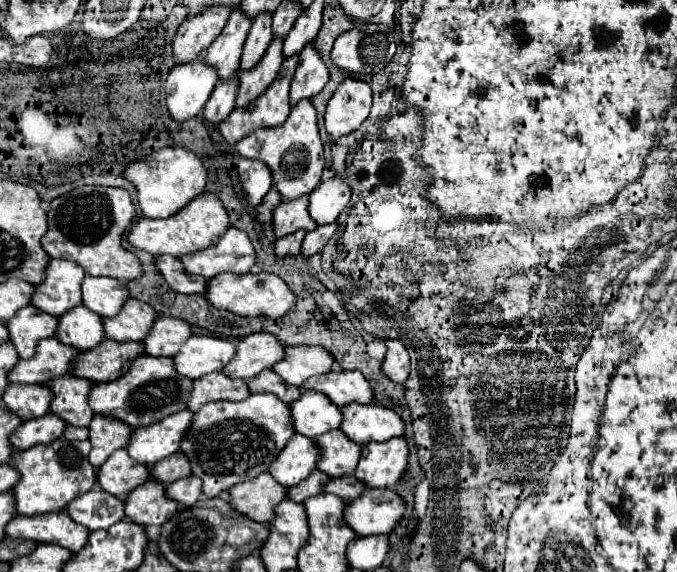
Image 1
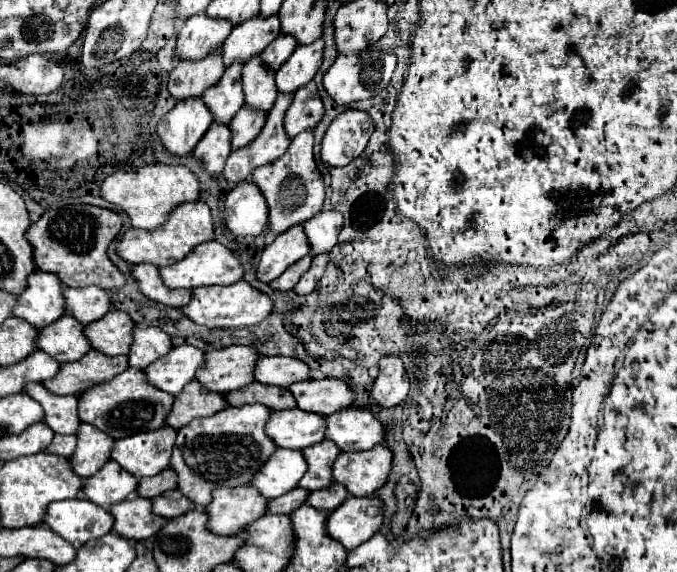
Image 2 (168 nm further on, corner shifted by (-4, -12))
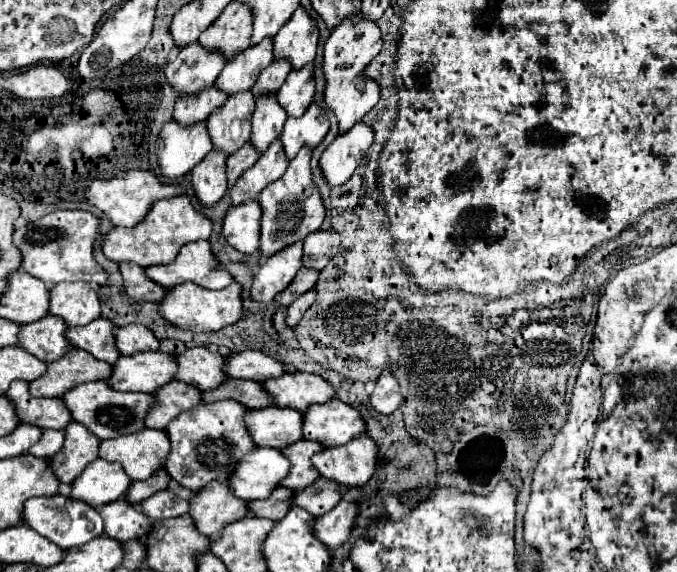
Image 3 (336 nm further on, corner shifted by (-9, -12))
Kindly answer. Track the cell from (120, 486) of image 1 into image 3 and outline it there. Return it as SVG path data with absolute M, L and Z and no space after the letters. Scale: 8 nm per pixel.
M96 458L74 482L72 482L72 498L86 502L92 508L100 508L114 500L120 500L132 480L124 474L120 464L104 462Z

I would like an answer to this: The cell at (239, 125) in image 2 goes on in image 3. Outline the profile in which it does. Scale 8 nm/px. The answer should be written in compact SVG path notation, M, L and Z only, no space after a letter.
M248 142L244 148L240 148L238 152L234 152L228 162L226 162L226 178L228 178L228 190L236 184L236 180L244 174L244 170L252 168L256 164L256 158L260 154L252 148L252 144Z

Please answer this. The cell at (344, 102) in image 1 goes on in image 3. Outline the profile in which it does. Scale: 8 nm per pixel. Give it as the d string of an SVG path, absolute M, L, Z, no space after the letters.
M358 122L348 134L336 136L336 140L320 156L320 170L330 188L342 186L346 180L350 180L366 156L372 140L374 132L364 122Z

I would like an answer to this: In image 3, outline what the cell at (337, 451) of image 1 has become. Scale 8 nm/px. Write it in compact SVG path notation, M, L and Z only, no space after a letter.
M300 440L300 442L294 442L292 446L286 446L282 454L290 462L290 472L284 478L284 482L280 482L280 486L290 490L304 490L306 486L310 486L320 476L316 468L310 464L310 456L316 454L316 450L320 448L324 446L312 440Z

